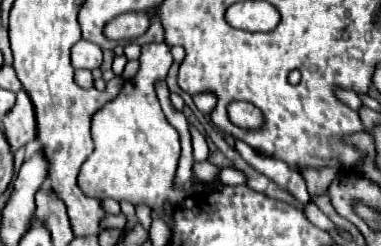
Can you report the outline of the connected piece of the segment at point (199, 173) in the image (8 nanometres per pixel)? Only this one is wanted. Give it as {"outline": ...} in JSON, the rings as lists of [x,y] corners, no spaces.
{"outline":[[[194,161],[194,165],[192,165],[194,177],[198,177],[200,181],[206,181],[208,185],[212,185],[212,179],[216,179],[214,175],[216,175],[218,171],[220,171],[220,169],[218,169],[216,165],[208,163],[208,161]]]}

